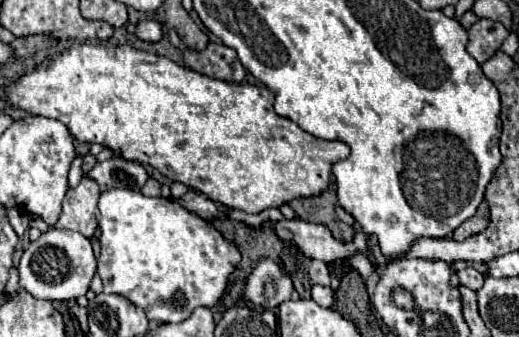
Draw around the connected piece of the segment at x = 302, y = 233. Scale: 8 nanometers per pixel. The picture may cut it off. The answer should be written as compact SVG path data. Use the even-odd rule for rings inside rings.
M283 219L283 221L263 221L259 227L269 227L275 231L275 235L281 241L295 243L303 255L311 259L321 259L325 263L331 263L333 259L345 259L357 251L367 255L367 237L357 231L351 243L335 241L333 235L325 225L307 223L303 219Z

